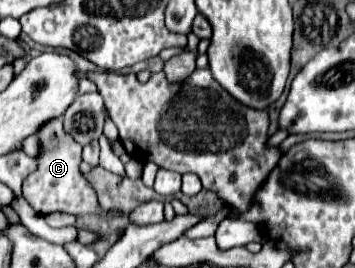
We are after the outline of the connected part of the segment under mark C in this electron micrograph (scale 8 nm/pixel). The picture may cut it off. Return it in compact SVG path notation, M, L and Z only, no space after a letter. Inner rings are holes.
M53 118L45 122L37 130L39 138L39 156L37 156L37 170L31 172L23 180L23 196L25 200L39 212L39 214L51 214L51 212L67 212L67 214L105 214L99 208L97 192L91 186L91 182L85 178L85 174L79 170L81 164L81 150L83 146L71 138L71 134L65 132L63 120ZM51 134L59 134L59 138L51 138Z

